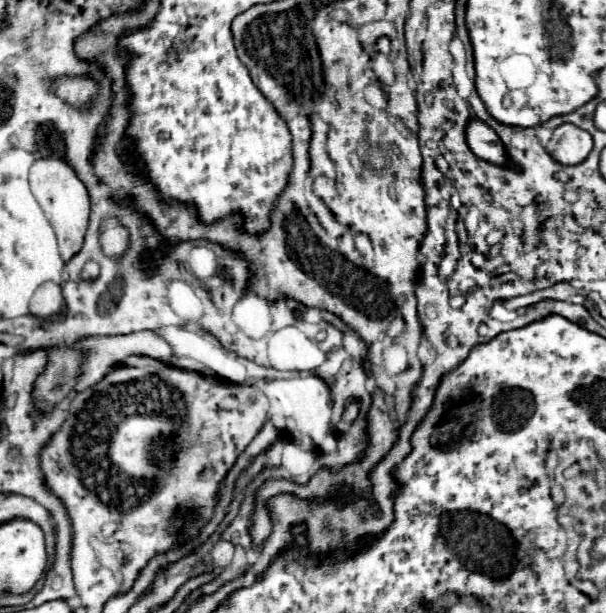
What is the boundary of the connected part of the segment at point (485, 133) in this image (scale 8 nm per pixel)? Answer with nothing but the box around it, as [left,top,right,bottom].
[465,117,507,165]

